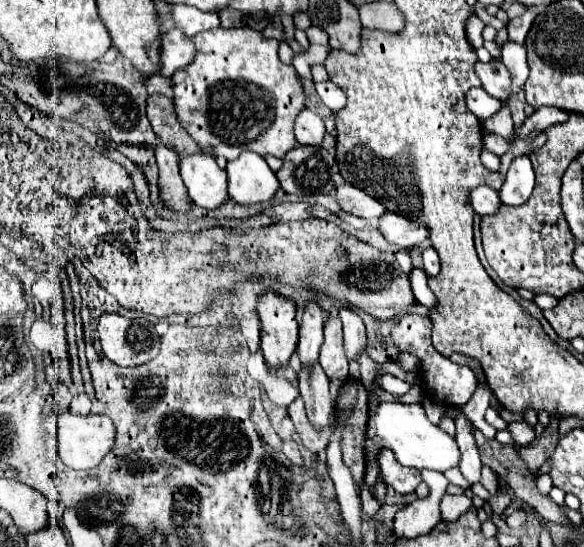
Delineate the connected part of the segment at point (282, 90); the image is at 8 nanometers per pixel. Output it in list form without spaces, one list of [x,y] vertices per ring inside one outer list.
[[[249,26],[229,30],[213,28],[193,36],[193,42],[197,46],[197,56],[191,64],[171,76],[171,86],[175,92],[173,102],[177,116],[203,152],[209,152],[211,156],[225,156],[231,162],[245,150],[277,158],[283,158],[289,150],[293,150],[297,146],[293,136],[293,118],[297,118],[297,112],[305,108],[305,92],[297,72],[293,72],[293,66],[279,60],[279,42],[265,38]]]

